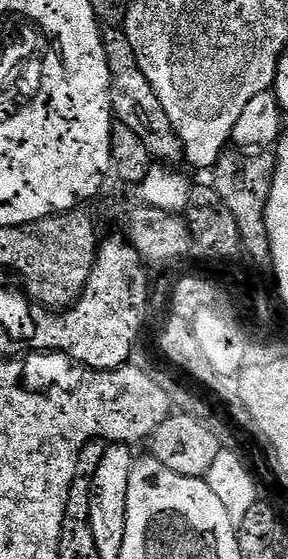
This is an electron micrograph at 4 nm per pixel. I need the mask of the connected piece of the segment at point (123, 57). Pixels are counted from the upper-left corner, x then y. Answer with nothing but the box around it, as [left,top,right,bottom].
[101,25,183,165]

